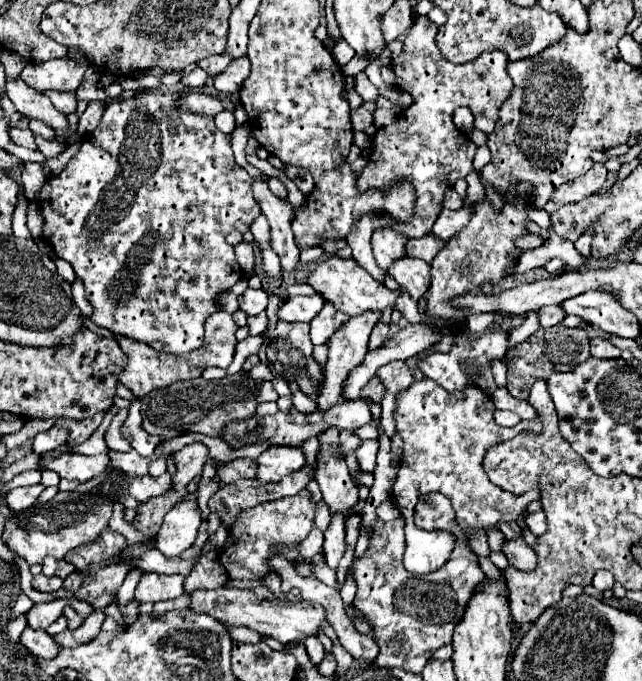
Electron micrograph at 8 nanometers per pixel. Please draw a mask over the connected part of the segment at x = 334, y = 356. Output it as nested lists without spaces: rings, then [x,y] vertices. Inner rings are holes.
[[[368,312],[368,314],[360,314],[356,318],[350,318],[330,340],[330,354],[328,354],[328,364],[324,366],[324,386],[318,398],[318,408],[322,410],[330,410],[330,406],[336,406],[340,402],[348,402],[348,398],[342,396],[342,384],[346,382],[346,374],[350,374],[350,370],[354,370],[354,366],[362,364],[362,358],[366,356],[368,350],[368,336],[374,328],[374,324],[380,320],[380,312]]]

